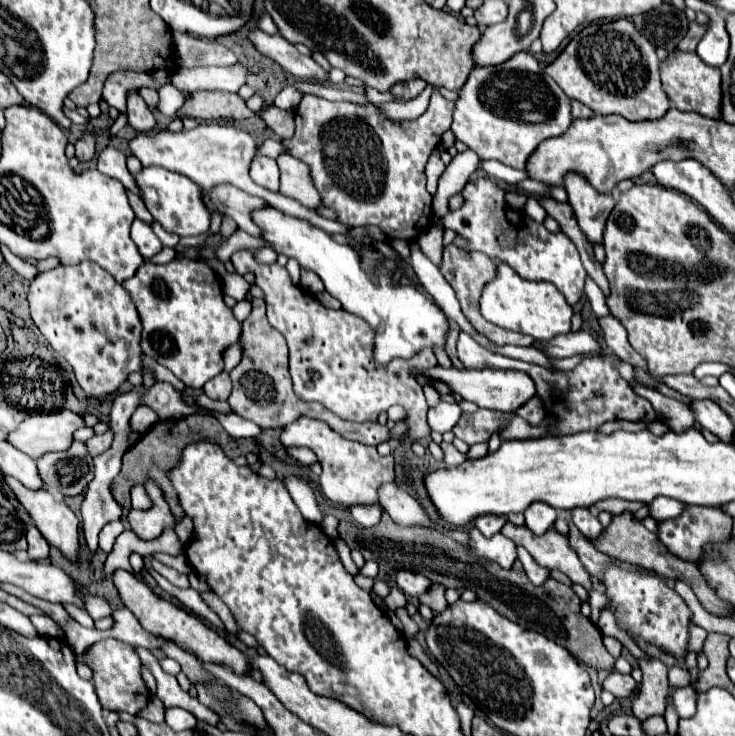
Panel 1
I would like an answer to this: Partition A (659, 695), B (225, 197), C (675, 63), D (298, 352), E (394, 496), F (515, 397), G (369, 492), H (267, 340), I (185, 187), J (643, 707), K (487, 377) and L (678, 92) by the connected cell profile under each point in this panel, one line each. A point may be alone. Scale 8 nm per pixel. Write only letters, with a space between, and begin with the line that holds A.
A J
B
C L
D
E
F K
G
H
I

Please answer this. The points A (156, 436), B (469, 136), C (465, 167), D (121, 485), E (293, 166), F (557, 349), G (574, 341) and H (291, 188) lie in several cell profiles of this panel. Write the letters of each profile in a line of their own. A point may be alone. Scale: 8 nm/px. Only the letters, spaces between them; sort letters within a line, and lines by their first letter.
A D
B
C
E H
F G

